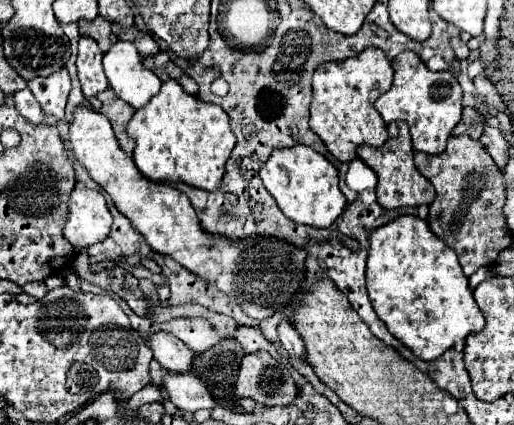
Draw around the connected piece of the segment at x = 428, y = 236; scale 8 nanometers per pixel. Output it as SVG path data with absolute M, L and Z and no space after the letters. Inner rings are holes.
M397 216L391 222L371 230L369 234L371 250L367 258L367 292L375 314L385 322L387 330L401 340L415 356L421 360L435 360L455 342L465 340L469 334L485 328L485 318L473 300L469 280L463 276L461 264L453 248L449 248L441 238L433 236L429 224L419 216Z

